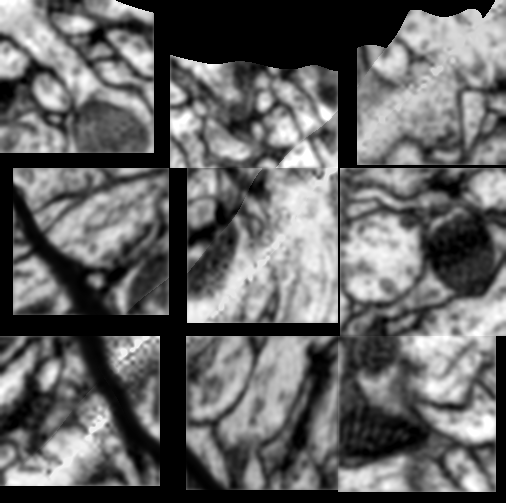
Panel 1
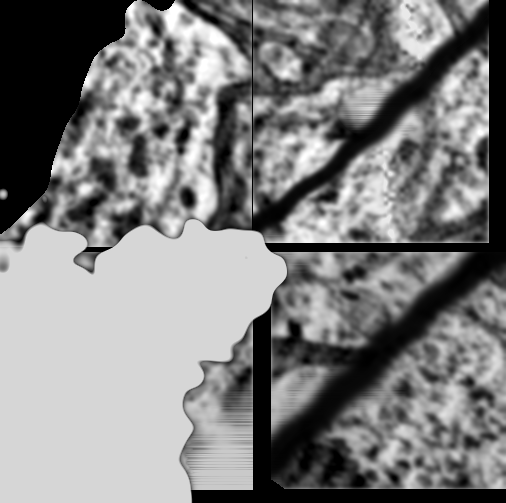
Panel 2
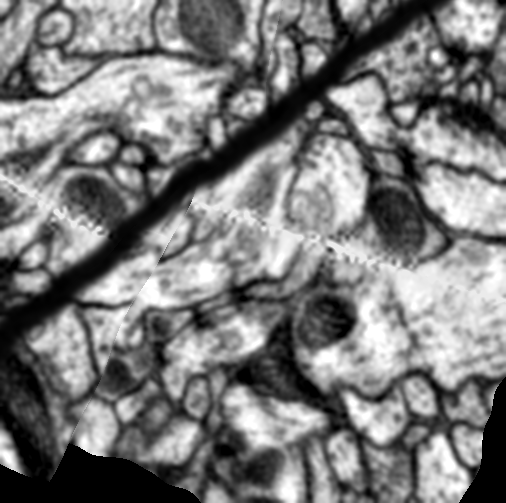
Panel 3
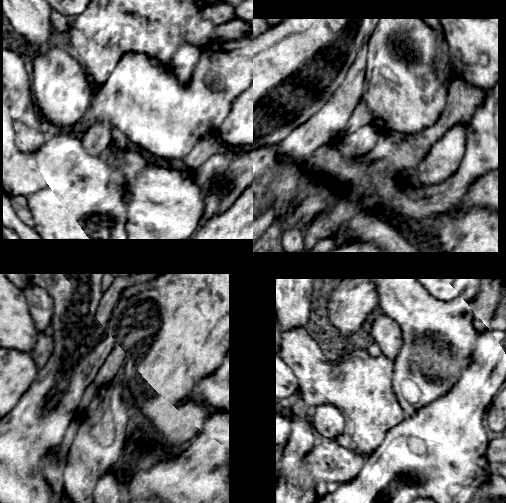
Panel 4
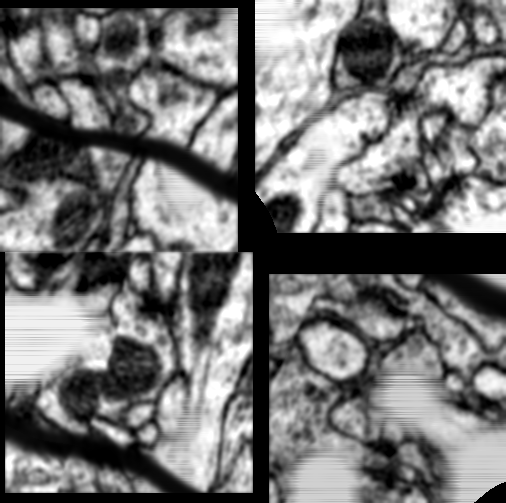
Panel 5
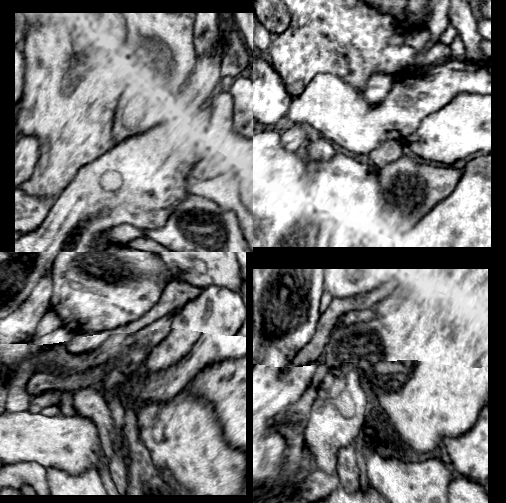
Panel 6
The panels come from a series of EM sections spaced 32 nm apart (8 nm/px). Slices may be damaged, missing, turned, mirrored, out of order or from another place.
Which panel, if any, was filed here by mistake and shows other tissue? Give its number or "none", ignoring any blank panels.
2

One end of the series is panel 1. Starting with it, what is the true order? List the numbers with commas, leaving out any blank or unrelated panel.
1, 5, 3, 6, 4

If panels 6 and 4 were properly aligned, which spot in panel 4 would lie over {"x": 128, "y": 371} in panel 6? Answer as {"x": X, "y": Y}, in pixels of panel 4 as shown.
{"x": 403, "y": 187}

